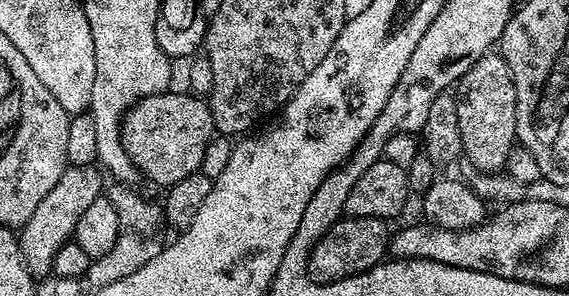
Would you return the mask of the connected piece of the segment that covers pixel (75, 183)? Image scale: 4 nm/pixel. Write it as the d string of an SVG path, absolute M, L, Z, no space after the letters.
M94 164L67 166L64 174L60 174L60 182L56 182L56 186L48 190L40 206L36 206L32 218L28 218L28 222L22 225L18 244L22 248L26 264L30 267L31 276L41 278L51 275L50 267L52 258L56 258L56 250L71 243L76 222L80 222L80 214L84 214L87 206L92 206L92 202L96 202L96 198L103 195L101 175L103 176L103 173Z

